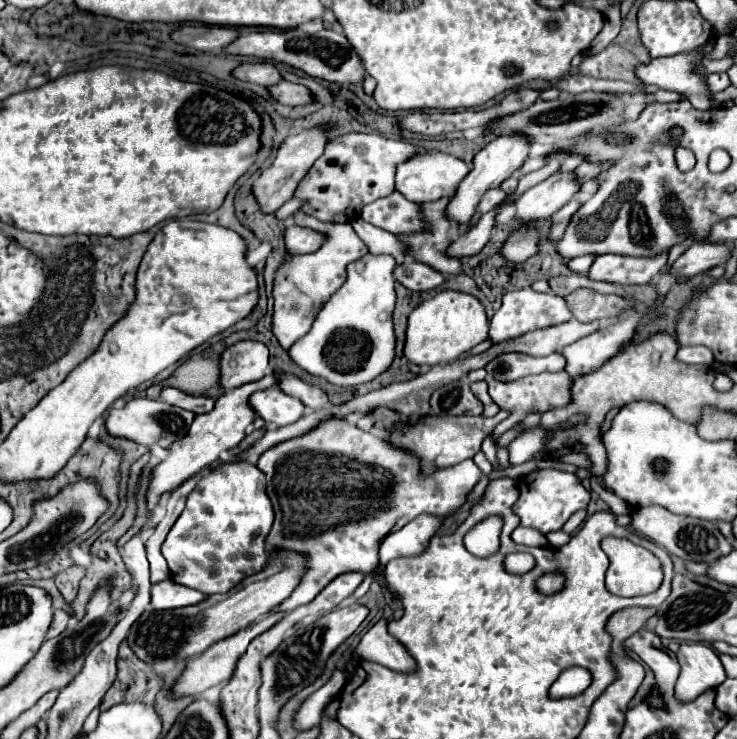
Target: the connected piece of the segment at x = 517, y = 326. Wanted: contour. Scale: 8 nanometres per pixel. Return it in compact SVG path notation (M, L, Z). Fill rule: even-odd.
M532 288L518 290L518 292L508 292L502 300L502 308L494 314L494 318L490 322L490 342L498 344L502 340L510 340L514 336L522 336L522 334L532 332L532 330L562 324L562 322L572 320L572 318L574 316L572 316L566 300L560 298L560 296L540 294L540 292L534 292Z

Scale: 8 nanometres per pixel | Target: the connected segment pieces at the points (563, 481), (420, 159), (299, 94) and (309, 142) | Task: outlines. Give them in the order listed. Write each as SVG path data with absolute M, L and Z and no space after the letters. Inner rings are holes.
M546 468L546 470L538 470L538 472L524 476L522 480L518 480L518 490L520 490L520 498L512 506L514 514L520 518L522 526L540 530L544 535L560 530L564 522L576 510L586 508L590 502L590 492L582 486L578 476L572 472L556 470L556 468Z
M426 150L426 152L418 152L418 156L412 156L410 160L398 164L396 168L396 190L402 192L408 200L420 204L420 202L432 202L438 200L442 196L452 198L458 184L462 182L462 178L468 174L468 166L446 152L438 152L438 150Z
M278 82L274 86L266 88L270 98L280 102L280 104L288 104L288 106L300 106L300 104L308 104L312 102L312 96L308 92L308 88L300 86L300 84L292 84L292 82Z
M322 128L304 130L300 134L286 136L286 140L278 146L276 158L270 164L270 168L266 168L252 184L252 194L262 212L274 214L284 202L288 202L294 196L294 188L296 188L298 180L302 180L302 176L306 176L306 172L310 170L310 164L314 164L314 160L318 160L318 156L322 156L324 146L326 146L326 138L324 138Z

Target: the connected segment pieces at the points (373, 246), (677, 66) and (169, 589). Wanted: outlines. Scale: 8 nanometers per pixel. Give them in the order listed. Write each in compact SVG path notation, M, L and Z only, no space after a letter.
M362 218L352 220L352 228L364 240L364 244L368 246L372 254L390 254L396 258L398 264L404 262L404 246L390 232L378 226L372 226L370 222L364 222Z
M700 50L686 52L674 58L656 58L650 64L638 64L634 74L642 84L652 84L664 90L676 90L688 96L696 110L708 110L716 104L708 98L708 88L704 86L704 76L694 74Z
M164 580L164 582L152 586L152 608L154 610L184 608L190 604L198 604L204 598L208 598L208 596L202 592L196 592L192 588L184 588L180 584L176 584L174 580Z

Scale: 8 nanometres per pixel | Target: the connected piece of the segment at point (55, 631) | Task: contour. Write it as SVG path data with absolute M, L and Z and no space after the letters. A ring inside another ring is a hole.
M54 610L54 618L52 618L52 624L50 624L50 630L46 632L46 638L54 638L54 636L58 636L62 630L66 630L68 620L70 620L70 614L68 614L68 612L64 612L64 610Z

